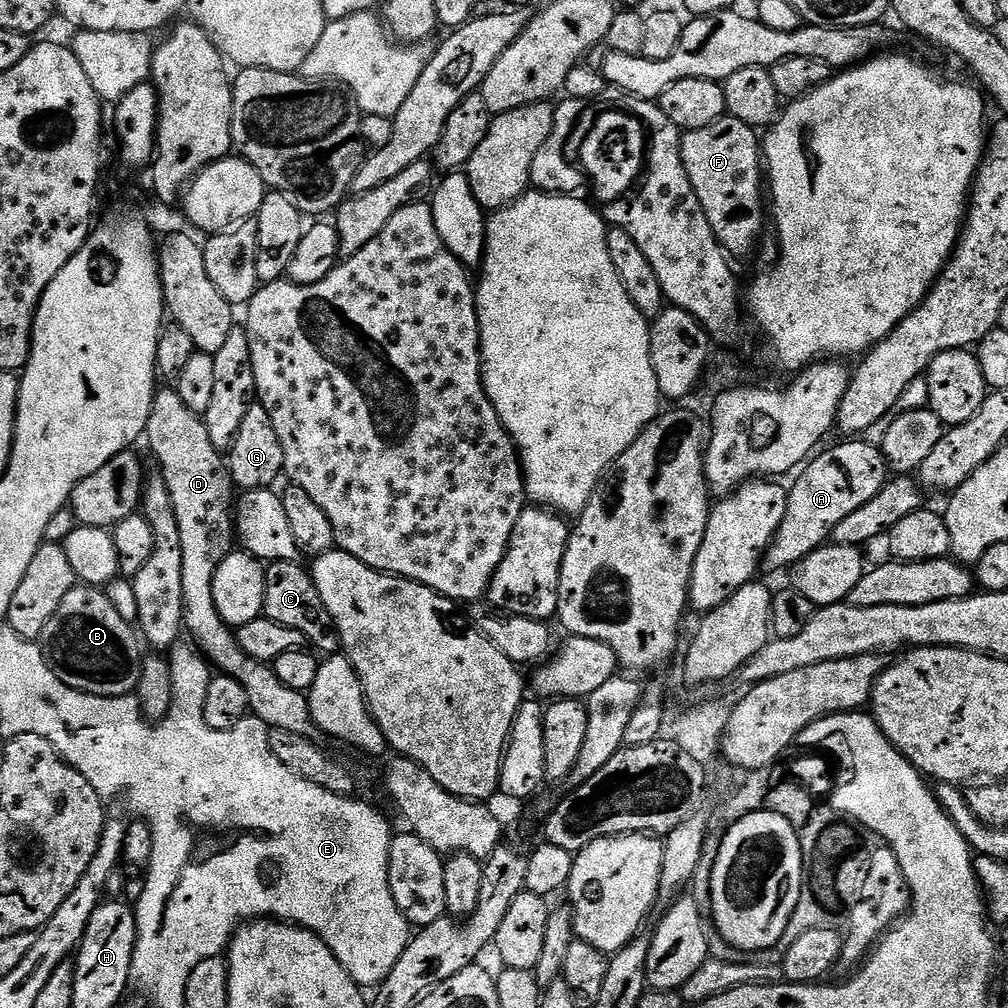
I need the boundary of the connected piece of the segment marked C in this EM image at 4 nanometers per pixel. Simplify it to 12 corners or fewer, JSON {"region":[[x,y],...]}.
{"region":[[265,567],[262,615],[317,653],[341,651],[311,571]]}

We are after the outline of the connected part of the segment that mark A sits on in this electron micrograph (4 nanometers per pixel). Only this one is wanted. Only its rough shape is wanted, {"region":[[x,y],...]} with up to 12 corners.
{"region":[[863,438],[813,455],[762,568],[791,570],[890,479]]}

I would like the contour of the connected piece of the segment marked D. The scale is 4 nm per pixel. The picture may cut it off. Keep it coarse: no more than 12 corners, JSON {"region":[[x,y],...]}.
{"region":[[157,391],[144,436],[182,538],[183,627],[269,729],[316,740],[307,695],[214,606],[232,476],[201,413]]}

